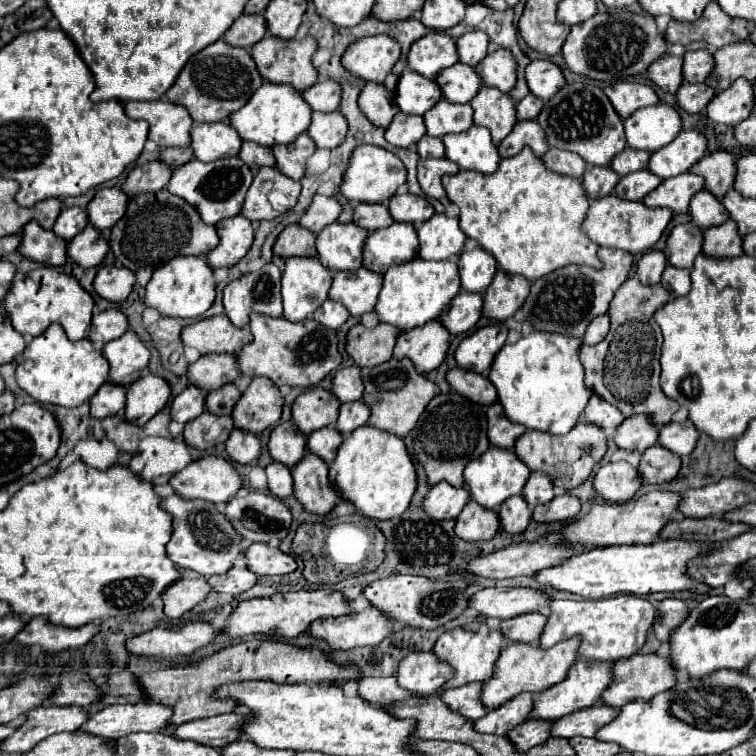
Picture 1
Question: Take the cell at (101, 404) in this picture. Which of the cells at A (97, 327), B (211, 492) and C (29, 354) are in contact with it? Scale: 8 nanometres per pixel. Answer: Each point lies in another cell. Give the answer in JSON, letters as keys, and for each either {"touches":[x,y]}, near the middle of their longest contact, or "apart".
{"A":"apart","B":"apart","C":{"touches":[97,390]}}

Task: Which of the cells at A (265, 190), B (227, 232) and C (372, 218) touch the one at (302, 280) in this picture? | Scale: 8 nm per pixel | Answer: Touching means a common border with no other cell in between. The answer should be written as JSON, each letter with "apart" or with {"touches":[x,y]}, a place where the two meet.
{"A":"apart","B":"apart","C":"apart"}

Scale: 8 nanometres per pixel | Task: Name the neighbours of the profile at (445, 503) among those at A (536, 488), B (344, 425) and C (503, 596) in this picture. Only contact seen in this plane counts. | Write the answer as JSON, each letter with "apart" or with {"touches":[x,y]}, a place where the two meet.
{"A":"apart","B":"apart","C":"apart"}

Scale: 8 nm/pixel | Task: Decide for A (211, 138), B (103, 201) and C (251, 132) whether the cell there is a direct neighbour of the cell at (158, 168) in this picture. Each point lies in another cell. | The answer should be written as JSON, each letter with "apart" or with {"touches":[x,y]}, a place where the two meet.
{"A":"apart","B":{"touches":[124,191]},"C":"apart"}

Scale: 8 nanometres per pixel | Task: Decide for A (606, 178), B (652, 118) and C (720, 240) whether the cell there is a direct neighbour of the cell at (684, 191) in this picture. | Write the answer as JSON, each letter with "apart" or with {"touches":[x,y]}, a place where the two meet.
{"A":"apart","B":"apart","C":"apart"}

